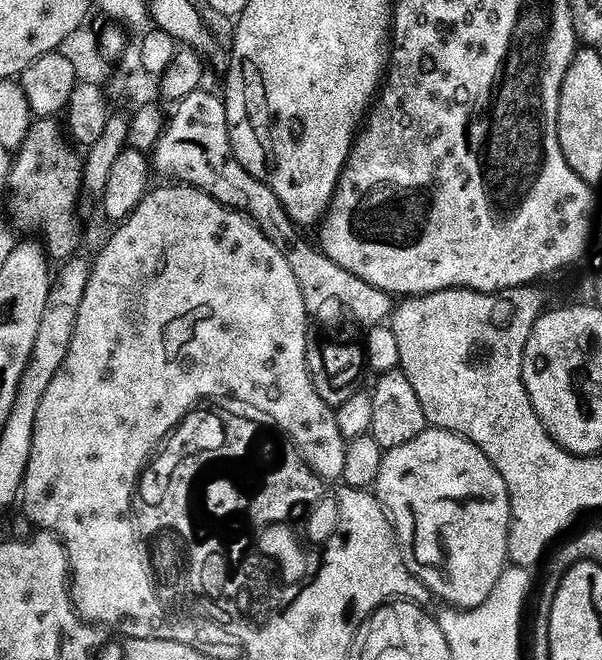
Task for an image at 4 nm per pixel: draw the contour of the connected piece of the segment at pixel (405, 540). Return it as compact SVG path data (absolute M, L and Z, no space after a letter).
M429 427L418 438L414 438L414 442L406 442L406 446L398 446L385 451L384 462L376 479L374 492L375 495L379 496L380 503L390 513L393 525L398 529L398 539L406 549L406 556L410 561L413 574L422 581L424 587L428 589L433 597L437 596L438 599L444 600L440 602L443 602L445 605L461 610L482 606L482 602L486 602L486 598L490 598L494 586L498 586L498 582L502 578L504 569L509 567L510 564L508 539L512 529L512 503L510 502L510 494L502 474L498 474L498 470L490 462L490 458L486 458L486 454L482 454L482 450L478 450L478 446L474 446L466 438L462 438L453 432Z

